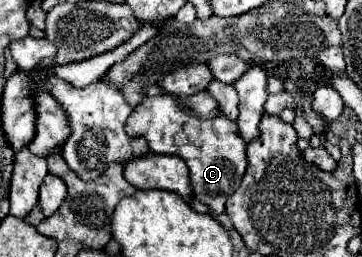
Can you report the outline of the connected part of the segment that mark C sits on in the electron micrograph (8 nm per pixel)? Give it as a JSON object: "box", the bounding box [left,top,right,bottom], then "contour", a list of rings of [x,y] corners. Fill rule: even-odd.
{"box":[125,94,247,214],"contour":[[[165,94],[145,98],[139,106],[135,106],[125,124],[125,132],[131,138],[143,136],[153,154],[173,154],[183,158],[191,172],[191,186],[195,190],[195,198],[209,206],[209,210],[215,214],[225,212],[225,200],[241,184],[243,172],[247,168],[247,144],[239,136],[235,122],[227,120],[227,116],[199,120],[183,112],[171,94]]]}

